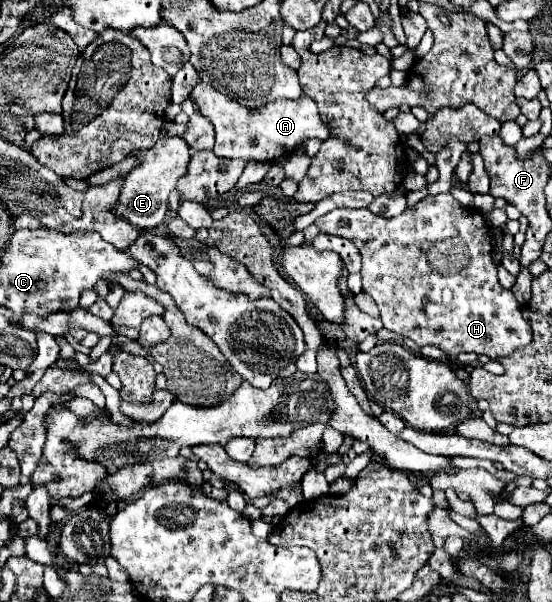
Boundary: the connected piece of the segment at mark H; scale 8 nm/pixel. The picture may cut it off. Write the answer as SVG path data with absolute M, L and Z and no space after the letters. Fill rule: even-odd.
M450 193L422 199L414 209L386 219L370 213L370 209L334 209L314 221L320 233L344 237L352 241L362 255L362 285L378 309L386 329L410 337L416 345L434 345L456 357L462 351L474 351L502 361L516 349L532 343L530 325L524 321L520 303L512 291L502 289L492 263L490 227L476 209L464 209Z

